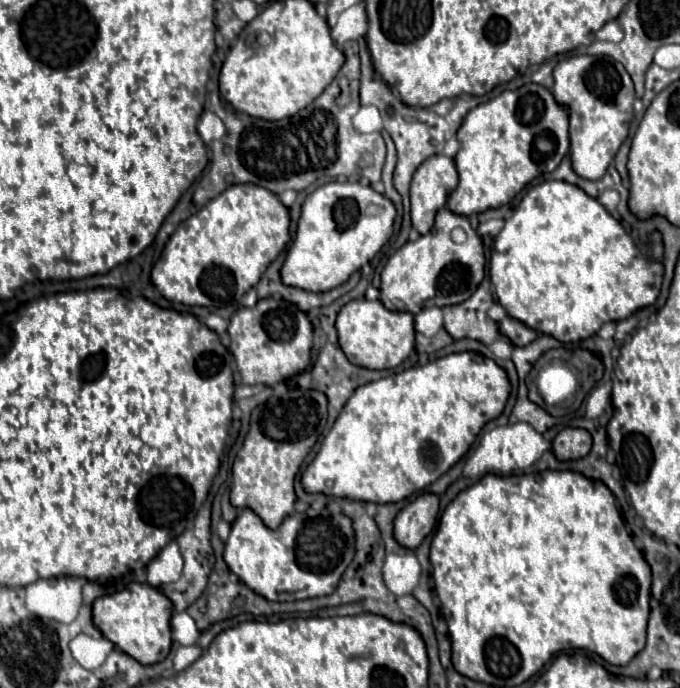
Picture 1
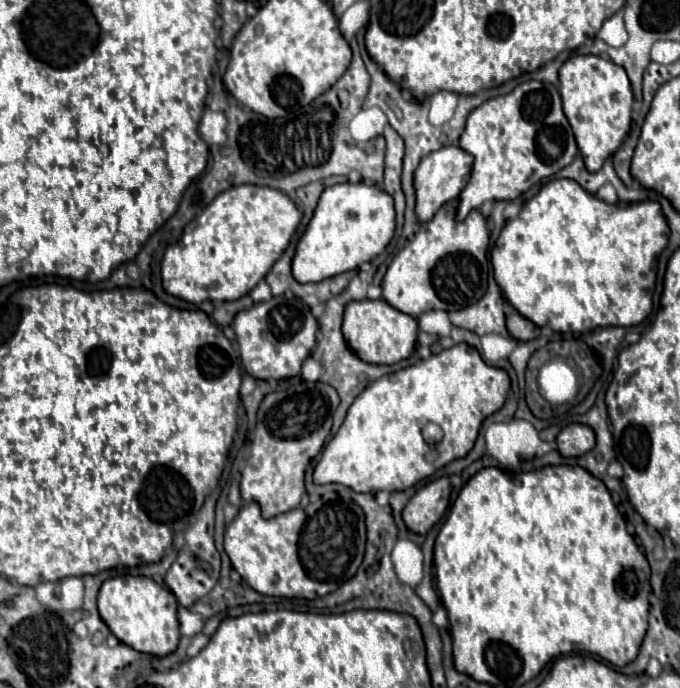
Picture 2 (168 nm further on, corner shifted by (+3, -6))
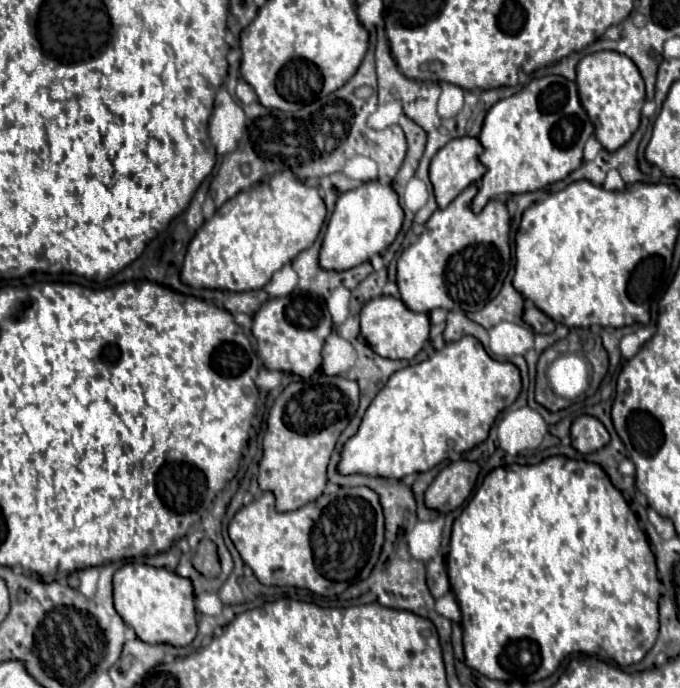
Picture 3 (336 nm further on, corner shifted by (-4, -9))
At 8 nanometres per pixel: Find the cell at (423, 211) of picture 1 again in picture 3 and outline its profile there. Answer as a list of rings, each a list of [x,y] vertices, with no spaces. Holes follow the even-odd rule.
[[[472,136],[454,138],[444,148],[440,148],[440,152],[436,152],[436,156],[432,158],[432,164],[430,164],[430,180],[432,180],[436,202],[440,208],[446,208],[464,188],[468,188],[470,184],[476,184],[480,180],[480,176],[484,176],[486,168],[480,162],[480,152],[484,152],[484,148],[482,148],[480,140],[472,138]]]

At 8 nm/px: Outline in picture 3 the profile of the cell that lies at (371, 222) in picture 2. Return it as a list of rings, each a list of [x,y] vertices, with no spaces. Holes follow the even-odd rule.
[[[366,182],[342,194],[326,228],[320,250],[320,266],[328,270],[348,270],[362,264],[364,260],[370,260],[374,254],[382,254],[398,236],[402,220],[404,212],[400,208],[398,194],[388,182]]]

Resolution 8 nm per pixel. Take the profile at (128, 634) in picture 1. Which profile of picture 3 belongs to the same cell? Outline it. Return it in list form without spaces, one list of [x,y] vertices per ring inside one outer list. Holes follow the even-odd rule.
[[[136,562],[124,564],[114,574],[114,606],[122,620],[136,630],[138,638],[148,644],[166,642],[172,646],[188,646],[196,638],[198,612],[192,582],[166,568]]]

